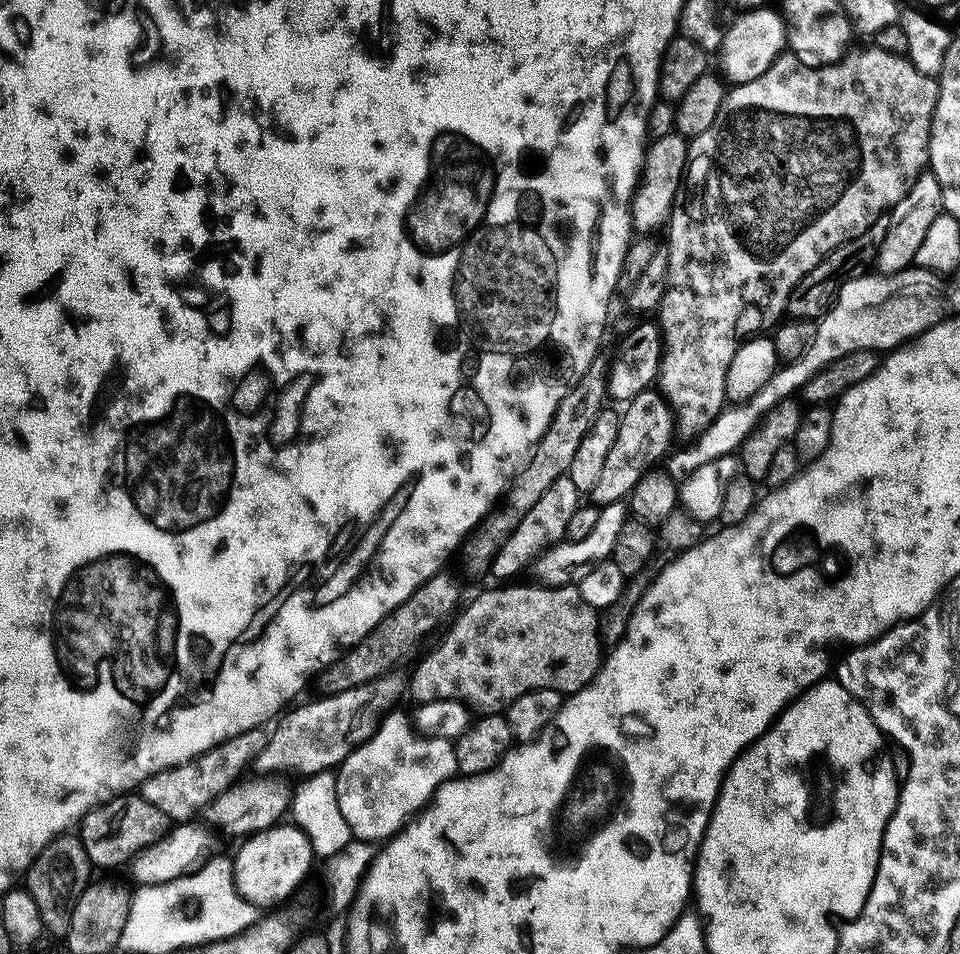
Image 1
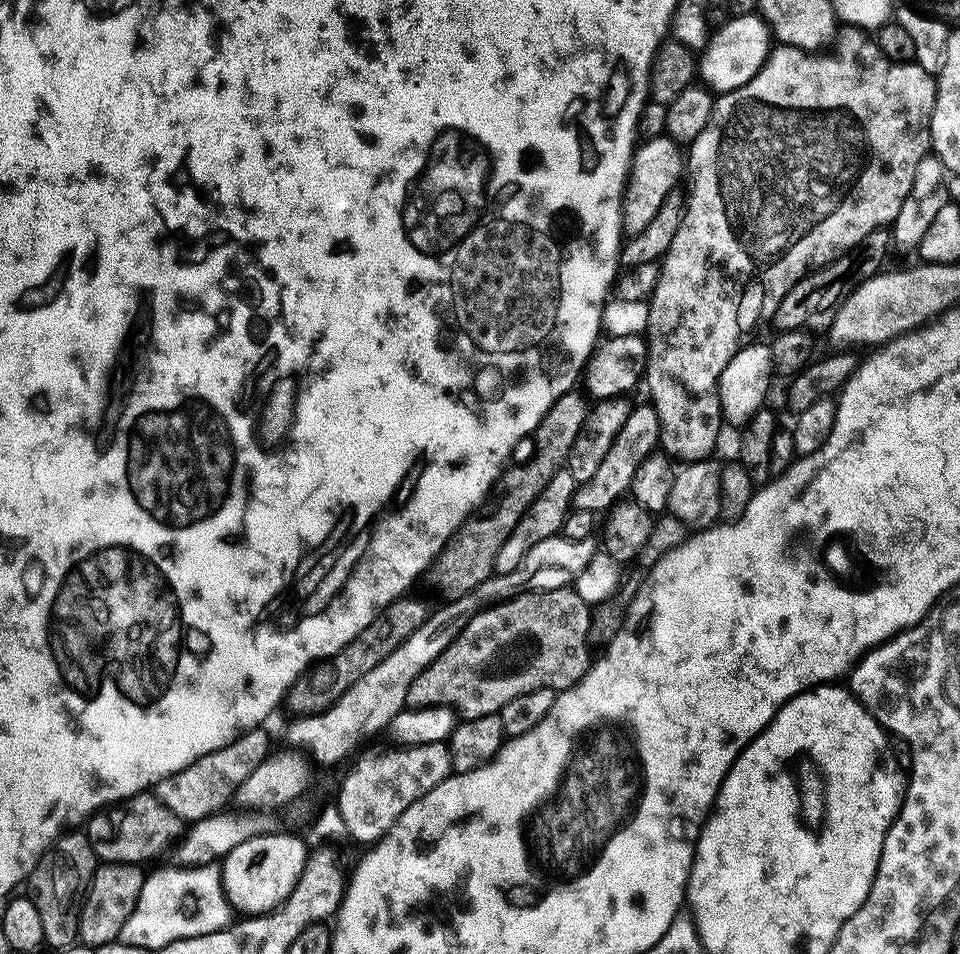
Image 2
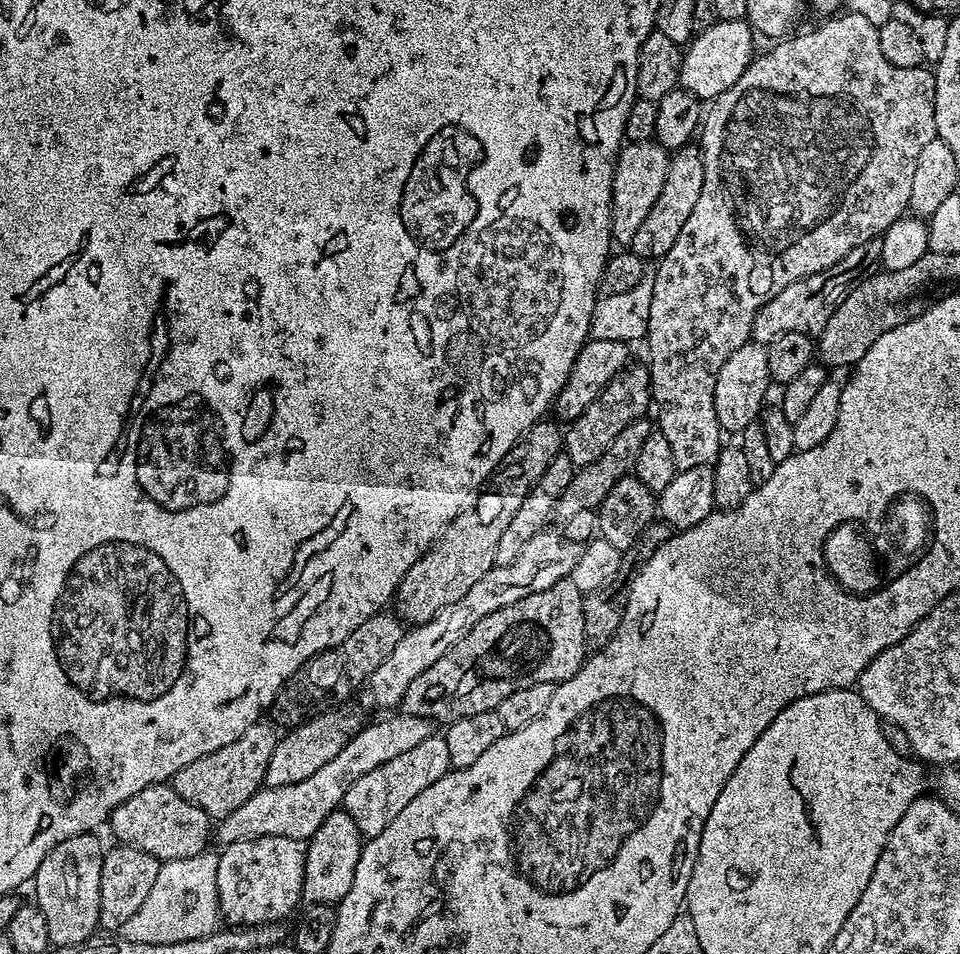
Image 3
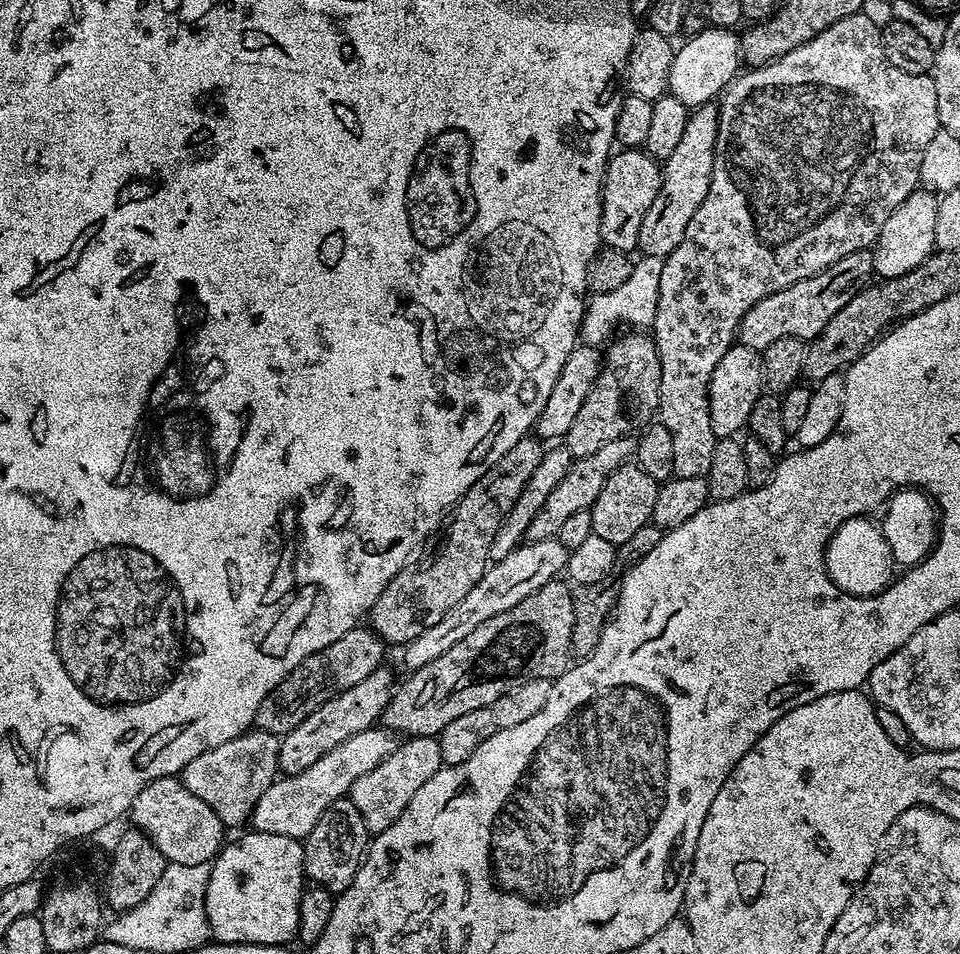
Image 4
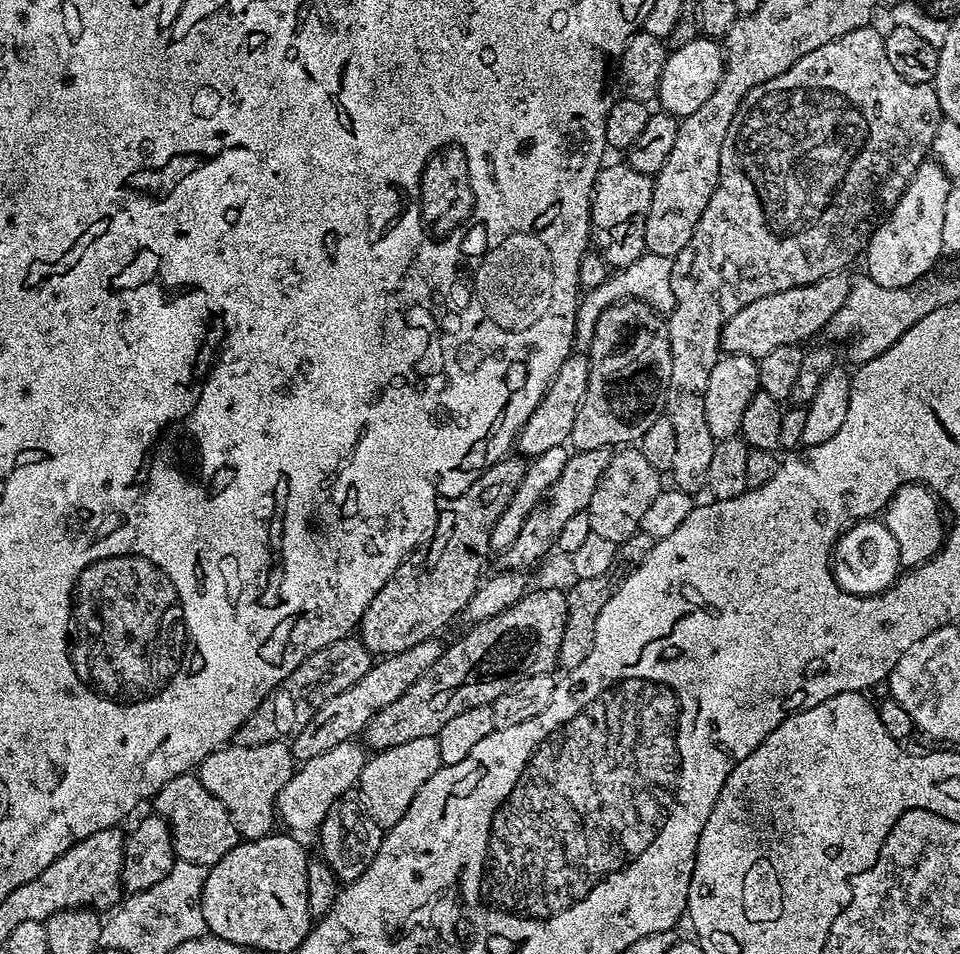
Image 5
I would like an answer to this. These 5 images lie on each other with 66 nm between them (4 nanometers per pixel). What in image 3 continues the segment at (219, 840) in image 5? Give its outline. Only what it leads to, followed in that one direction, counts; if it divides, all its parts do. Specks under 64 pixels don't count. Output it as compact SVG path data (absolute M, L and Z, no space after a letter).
M169 783L144 787L121 804L124 812L132 808L132 799L140 804L140 828L144 828L144 836L140 836L140 844L134 848L146 851L161 862L196 857L207 849L206 838L208 836L209 839L210 836L209 817L193 803L186 802Z

